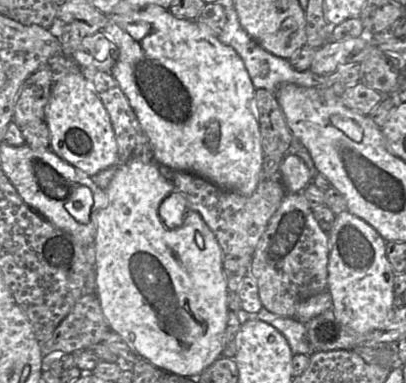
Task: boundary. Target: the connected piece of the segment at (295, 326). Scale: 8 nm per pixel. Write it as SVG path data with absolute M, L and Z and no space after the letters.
M264 307L257 312L257 318L270 324L284 335L293 355L306 354L310 356L313 353L307 337L306 324L294 318L281 317Z

